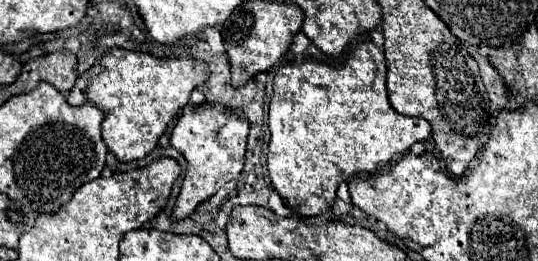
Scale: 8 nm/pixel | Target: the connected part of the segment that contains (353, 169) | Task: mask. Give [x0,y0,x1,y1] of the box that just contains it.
[268,41,432,217]

